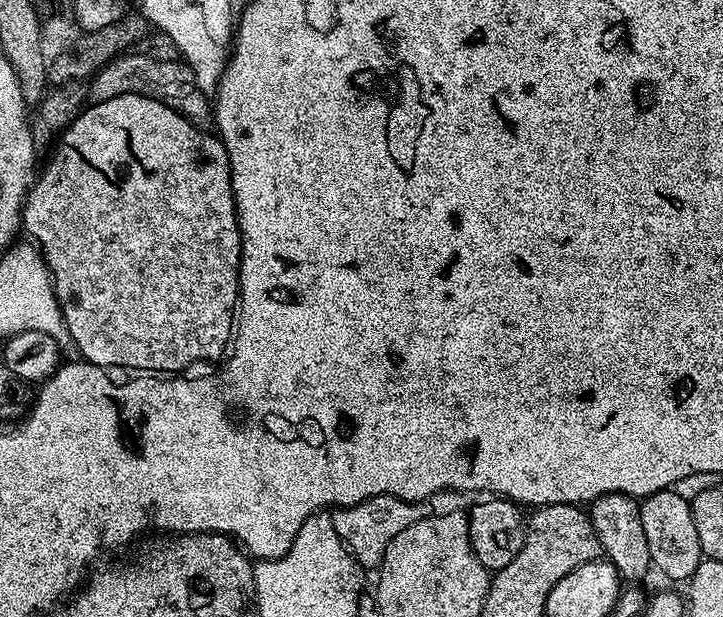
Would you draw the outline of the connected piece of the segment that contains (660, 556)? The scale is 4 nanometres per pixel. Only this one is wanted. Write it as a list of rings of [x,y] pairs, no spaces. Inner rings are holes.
[[[671,488],[643,497],[639,505],[642,528],[645,531],[646,542],[649,543],[652,568],[672,580],[681,580],[681,582],[690,580],[703,556],[701,546],[698,544],[698,534],[695,533],[689,499]]]

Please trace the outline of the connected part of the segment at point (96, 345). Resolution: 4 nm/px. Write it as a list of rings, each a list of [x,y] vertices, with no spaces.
[[[122,94],[106,102],[89,103],[74,117],[72,124],[59,133],[52,161],[29,187],[28,195],[24,198],[22,228],[32,236],[40,232],[38,247],[52,276],[52,289],[56,292],[56,301],[68,327],[71,347],[76,347],[87,363],[105,370],[133,368],[136,374],[180,374],[183,368],[199,360],[216,360],[220,355],[221,359],[229,347],[234,335],[240,294],[240,224],[236,221],[232,171],[224,144],[219,135],[200,131],[204,130],[194,130],[192,121],[170,110],[170,106],[142,94]]]

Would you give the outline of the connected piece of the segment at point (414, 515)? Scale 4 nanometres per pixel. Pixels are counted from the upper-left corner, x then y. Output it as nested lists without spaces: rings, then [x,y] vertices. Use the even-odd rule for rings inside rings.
[[[371,496],[353,508],[337,508],[331,513],[334,530],[338,530],[338,538],[348,548],[348,552],[360,565],[361,569],[379,569],[386,554],[386,546],[406,530],[406,526],[414,526],[414,522],[424,519],[425,505],[410,500],[400,500],[397,496]]]

